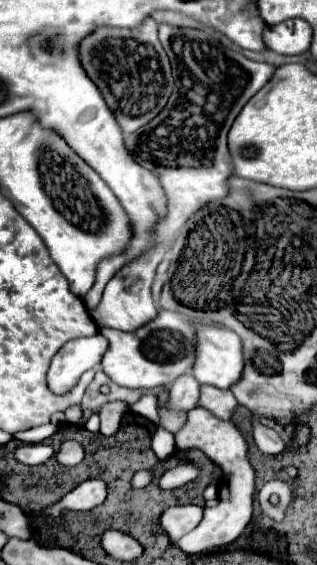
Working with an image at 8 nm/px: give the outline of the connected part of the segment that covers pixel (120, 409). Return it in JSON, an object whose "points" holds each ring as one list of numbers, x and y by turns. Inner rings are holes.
{"points":[[107,403,101,407,99,433,105,437,115,435,120,429,121,417,127,413,125,403]]}

